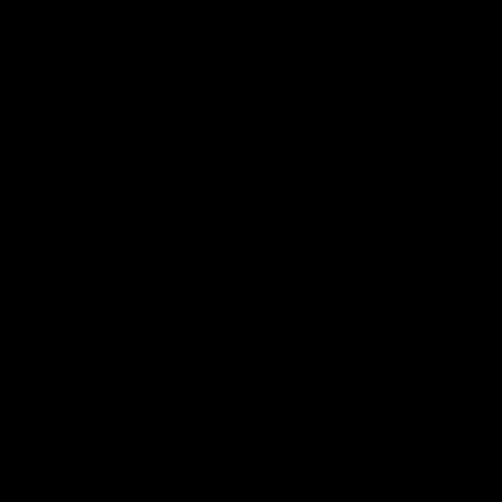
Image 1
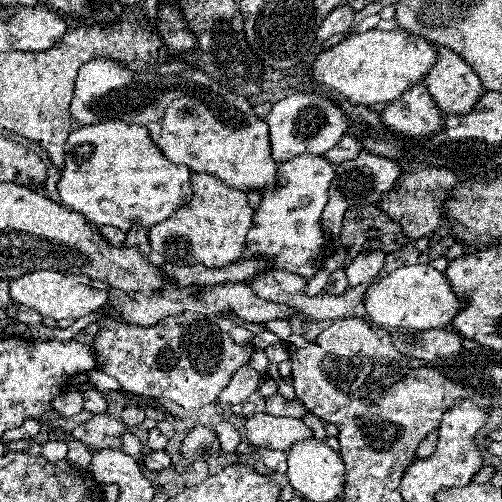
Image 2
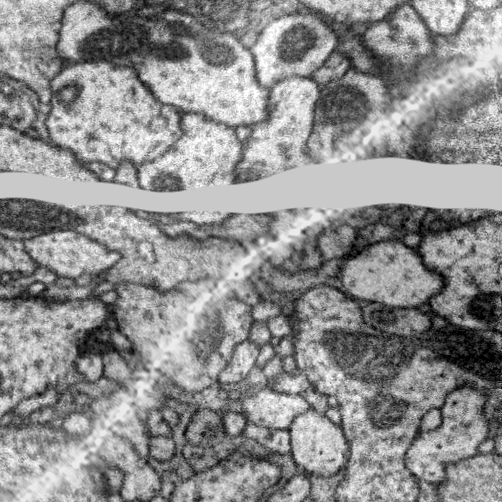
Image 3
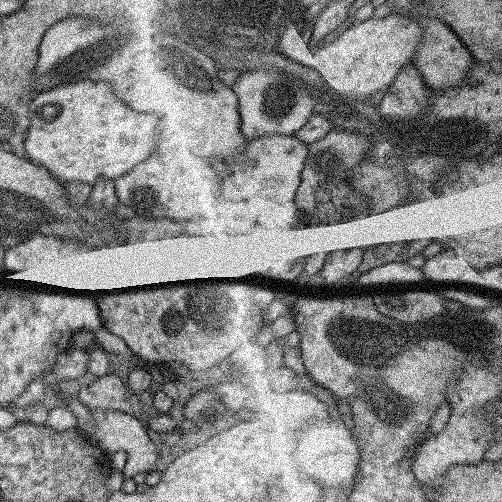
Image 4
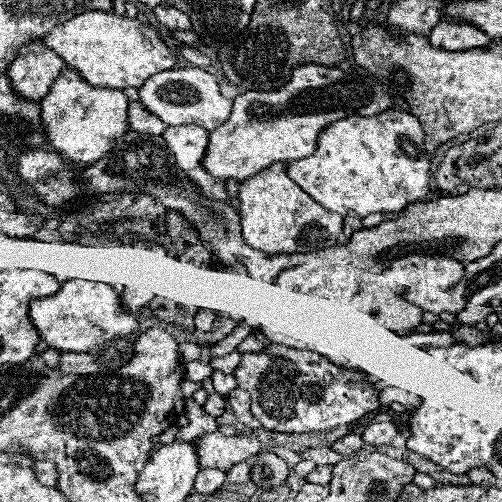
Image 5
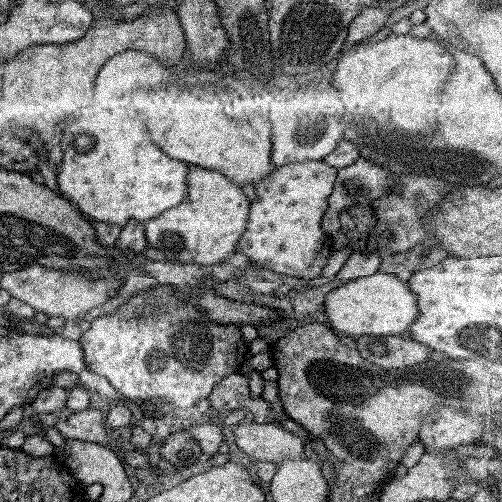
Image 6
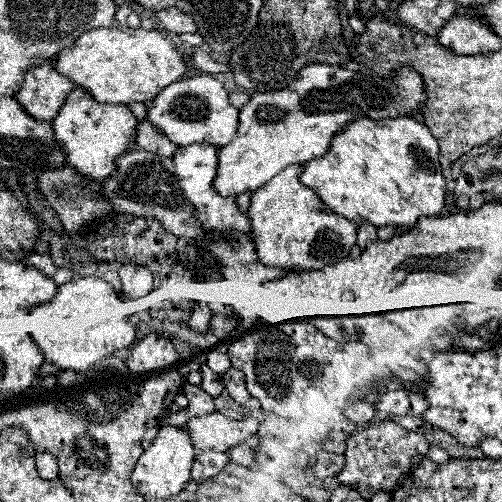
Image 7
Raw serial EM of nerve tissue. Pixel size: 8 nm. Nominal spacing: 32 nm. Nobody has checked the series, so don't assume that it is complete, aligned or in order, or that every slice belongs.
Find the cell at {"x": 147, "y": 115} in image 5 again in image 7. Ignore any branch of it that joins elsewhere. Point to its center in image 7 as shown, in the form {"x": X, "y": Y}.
{"x": 147, "y": 137}

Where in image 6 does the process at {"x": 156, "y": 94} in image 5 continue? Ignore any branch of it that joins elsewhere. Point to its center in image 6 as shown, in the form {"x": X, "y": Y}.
{"x": 299, "y": 131}

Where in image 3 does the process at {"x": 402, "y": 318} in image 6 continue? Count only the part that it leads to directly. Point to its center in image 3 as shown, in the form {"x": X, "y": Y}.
{"x": 390, "y": 275}

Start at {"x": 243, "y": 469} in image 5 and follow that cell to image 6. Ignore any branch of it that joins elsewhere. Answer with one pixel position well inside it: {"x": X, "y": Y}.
{"x": 206, "y": 436}

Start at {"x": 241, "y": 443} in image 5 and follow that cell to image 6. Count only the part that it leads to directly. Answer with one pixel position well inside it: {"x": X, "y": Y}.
{"x": 270, "y": 443}

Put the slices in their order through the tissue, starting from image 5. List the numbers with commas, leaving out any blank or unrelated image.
5, 7, 3, 2, 4, 6

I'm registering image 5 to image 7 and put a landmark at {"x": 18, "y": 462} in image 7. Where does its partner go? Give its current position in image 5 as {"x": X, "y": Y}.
{"x": 19, "y": 467}

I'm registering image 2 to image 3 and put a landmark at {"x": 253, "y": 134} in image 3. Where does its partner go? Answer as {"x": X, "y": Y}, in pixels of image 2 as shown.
{"x": 266, "y": 205}

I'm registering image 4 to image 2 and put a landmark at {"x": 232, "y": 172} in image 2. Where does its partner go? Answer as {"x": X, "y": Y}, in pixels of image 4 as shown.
{"x": 199, "y": 140}

